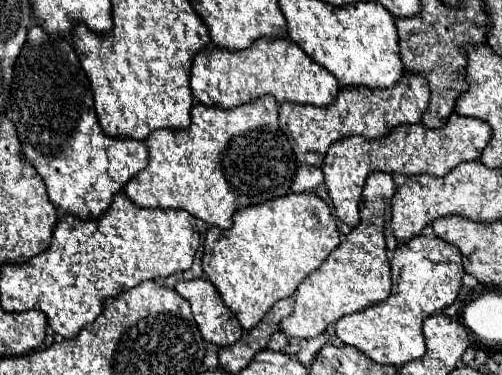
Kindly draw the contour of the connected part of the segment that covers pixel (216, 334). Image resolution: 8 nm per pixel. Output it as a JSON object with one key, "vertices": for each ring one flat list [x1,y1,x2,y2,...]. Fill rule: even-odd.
{"vertices":[[208,279,180,281,174,289,190,301,196,325,208,343,228,347,242,337,242,325]]}

